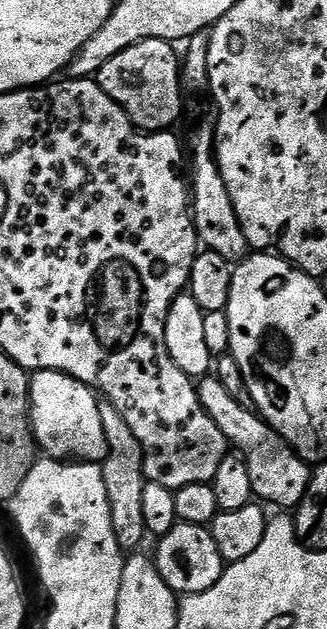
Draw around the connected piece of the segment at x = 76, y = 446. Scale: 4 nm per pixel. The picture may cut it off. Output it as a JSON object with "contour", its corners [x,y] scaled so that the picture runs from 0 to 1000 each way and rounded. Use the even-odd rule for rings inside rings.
{"contour":[[[113,588],[95,596],[86,615],[86,638],[92,641],[92,669],[98,672],[98,695],[107,707],[138,715],[144,727],[159,731],[242,731],[284,738],[315,736],[330,723],[330,701],[324,687],[312,687],[309,641],[294,639],[297,628],[281,614],[254,614],[208,595],[174,588]]]}

